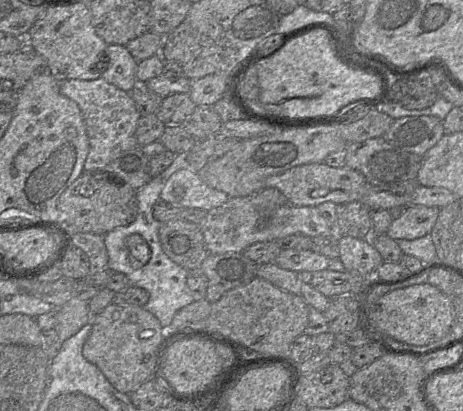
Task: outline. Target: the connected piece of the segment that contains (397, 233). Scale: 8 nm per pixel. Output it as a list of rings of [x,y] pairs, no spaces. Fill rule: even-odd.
[[[408,205],[406,211],[393,219],[386,235],[394,240],[413,240],[431,233],[440,208],[424,205]]]

